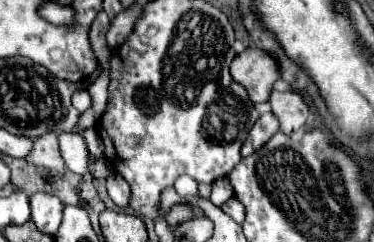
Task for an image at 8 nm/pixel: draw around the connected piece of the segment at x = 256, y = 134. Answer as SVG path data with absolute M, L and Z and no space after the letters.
M264 113L264 115L256 121L256 125L252 127L248 139L244 141L242 157L252 155L256 149L260 149L276 131L278 131L278 119L276 119L272 113Z

